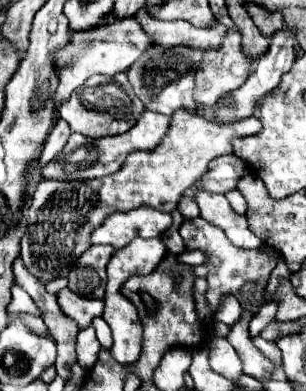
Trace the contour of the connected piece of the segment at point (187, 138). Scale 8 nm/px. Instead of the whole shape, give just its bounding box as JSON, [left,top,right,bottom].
[20,109,260,285]

